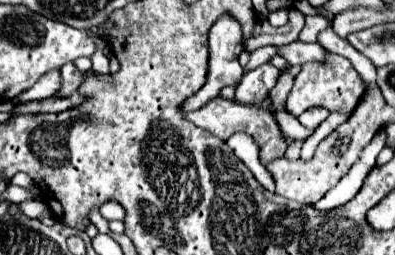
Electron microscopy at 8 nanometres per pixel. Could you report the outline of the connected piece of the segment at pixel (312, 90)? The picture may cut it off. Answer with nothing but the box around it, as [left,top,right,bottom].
[287,54,365,116]

